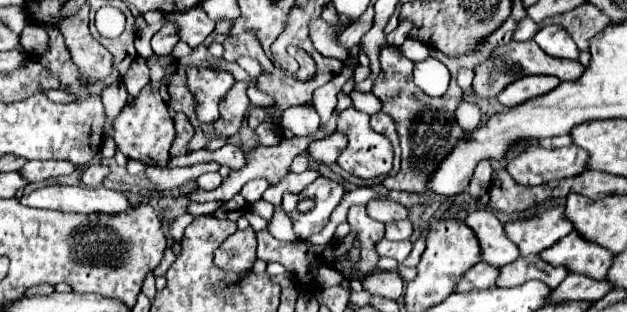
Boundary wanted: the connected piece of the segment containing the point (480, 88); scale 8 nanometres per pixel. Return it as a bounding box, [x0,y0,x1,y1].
[473,40,583,98]

